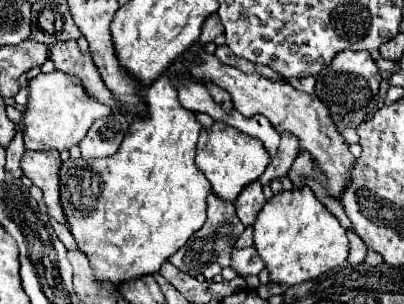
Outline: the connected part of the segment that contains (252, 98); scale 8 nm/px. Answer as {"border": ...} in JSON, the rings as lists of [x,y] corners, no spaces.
{"border":[[[204,50],[184,52],[182,58],[188,58],[190,54],[200,56],[200,60],[202,60],[202,64],[198,64],[198,66],[194,64],[190,68],[190,74],[196,80],[204,80],[204,82],[210,80],[210,82],[218,84],[220,88],[228,90],[234,100],[234,108],[238,112],[242,112],[244,116],[264,114],[272,122],[272,126],[276,126],[278,132],[292,132],[294,136],[298,136],[300,150],[308,150],[312,154],[312,158],[318,162],[318,166],[322,168],[322,172],[328,176],[328,192],[334,198],[340,198],[340,190],[348,182],[348,172],[354,164],[354,156],[350,154],[348,144],[342,138],[342,134],[336,130],[328,108],[316,98],[316,94],[304,94],[304,92],[292,88],[286,80],[268,80],[258,74],[244,74],[234,66],[222,64],[218,58],[206,54]]]}

